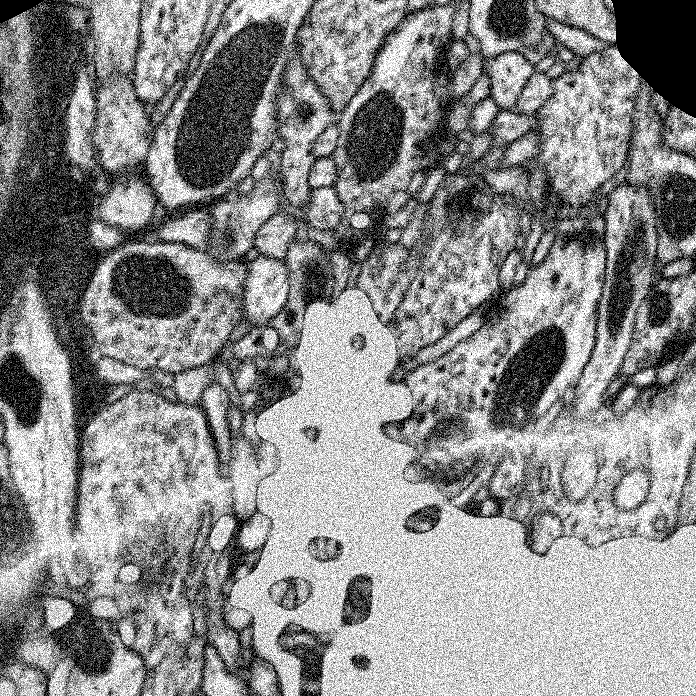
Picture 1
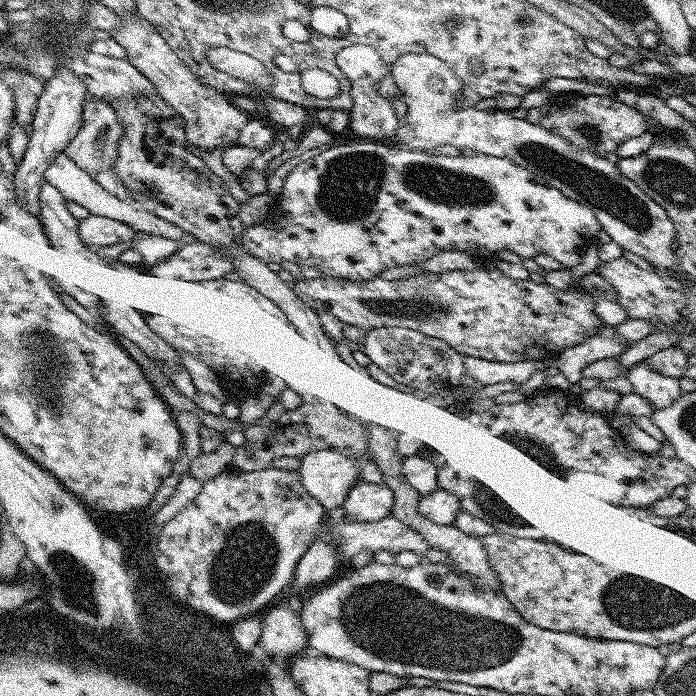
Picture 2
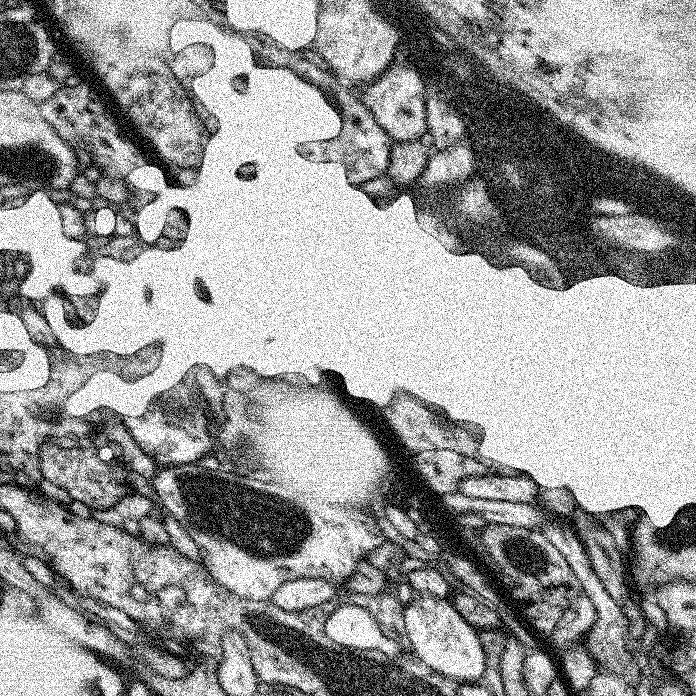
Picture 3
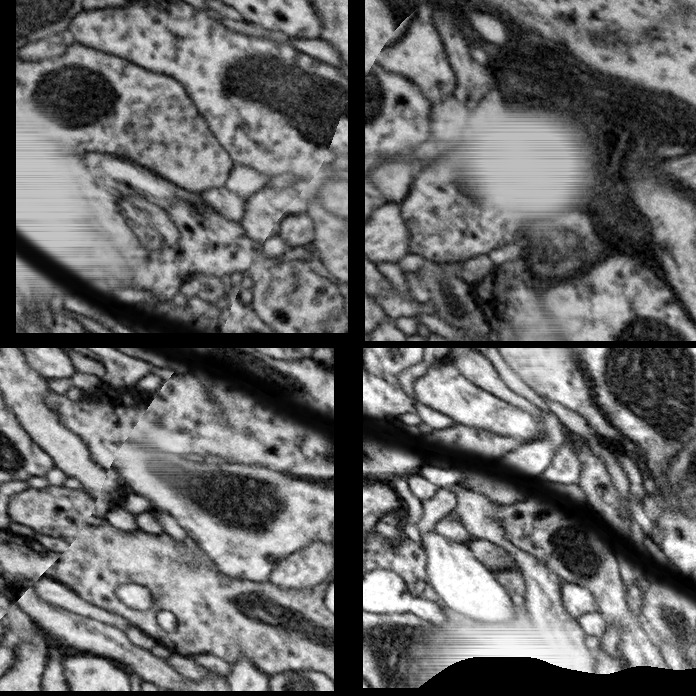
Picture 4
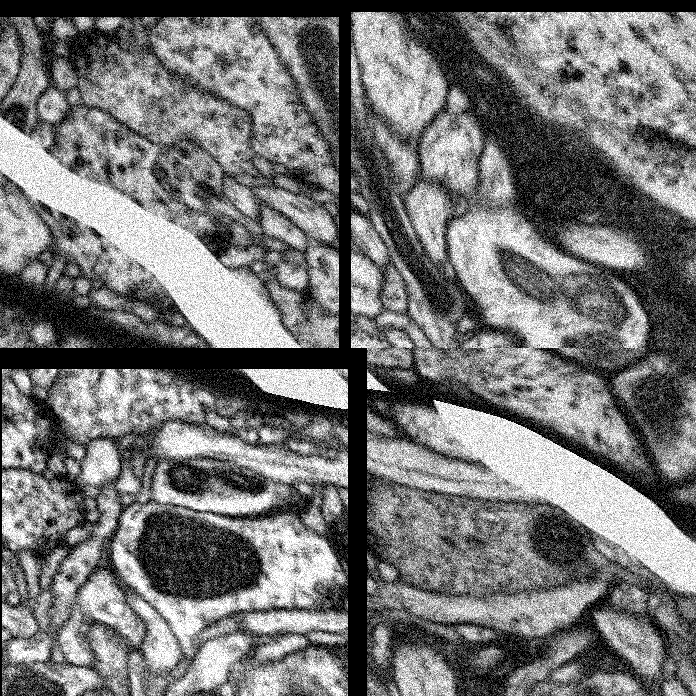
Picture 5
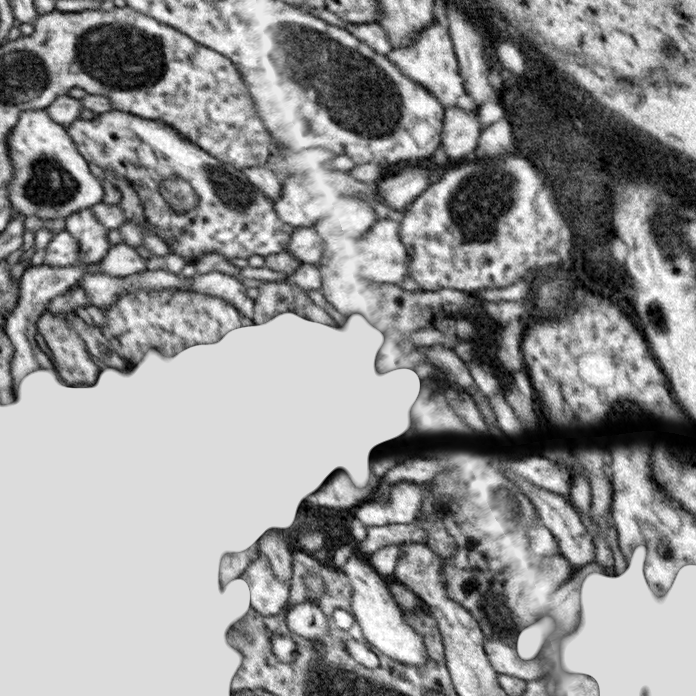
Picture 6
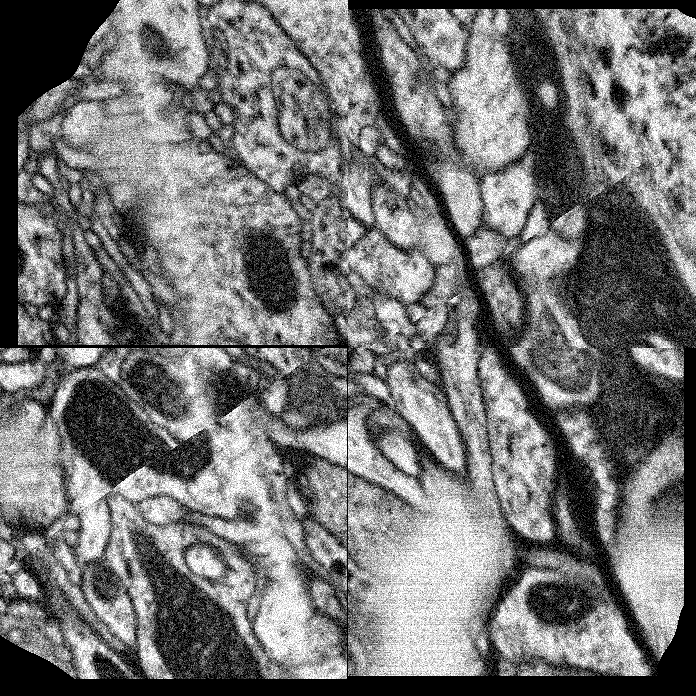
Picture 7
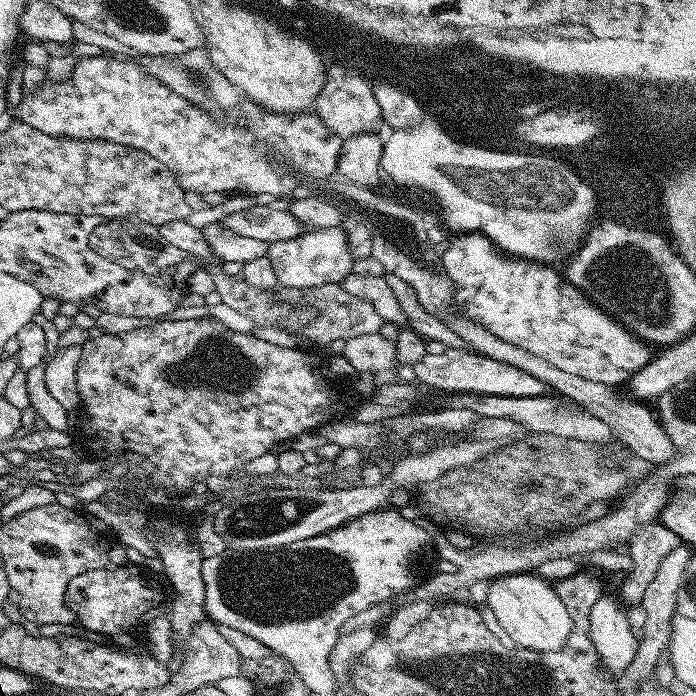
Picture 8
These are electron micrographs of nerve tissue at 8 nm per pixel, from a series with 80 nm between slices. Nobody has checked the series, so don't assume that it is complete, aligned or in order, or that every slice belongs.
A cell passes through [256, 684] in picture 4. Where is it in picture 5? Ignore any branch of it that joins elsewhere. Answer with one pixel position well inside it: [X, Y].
[194, 569]

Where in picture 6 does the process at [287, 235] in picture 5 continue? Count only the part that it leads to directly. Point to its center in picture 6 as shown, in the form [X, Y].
[309, 197]

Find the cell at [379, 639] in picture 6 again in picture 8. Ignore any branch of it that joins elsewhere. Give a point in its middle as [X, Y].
[527, 607]

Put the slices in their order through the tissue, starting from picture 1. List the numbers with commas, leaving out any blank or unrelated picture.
1, 2, 6, 4, 3, 7, 8, 5

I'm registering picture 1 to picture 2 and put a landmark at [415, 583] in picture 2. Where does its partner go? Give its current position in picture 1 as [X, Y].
[253, 145]

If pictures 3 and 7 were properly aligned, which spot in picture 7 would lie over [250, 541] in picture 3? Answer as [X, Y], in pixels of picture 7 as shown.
[116, 462]

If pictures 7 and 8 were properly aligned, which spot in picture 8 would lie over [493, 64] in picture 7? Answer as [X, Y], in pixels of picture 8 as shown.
[229, 14]

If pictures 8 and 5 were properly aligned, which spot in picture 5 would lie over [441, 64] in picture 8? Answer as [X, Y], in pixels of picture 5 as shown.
[555, 131]

